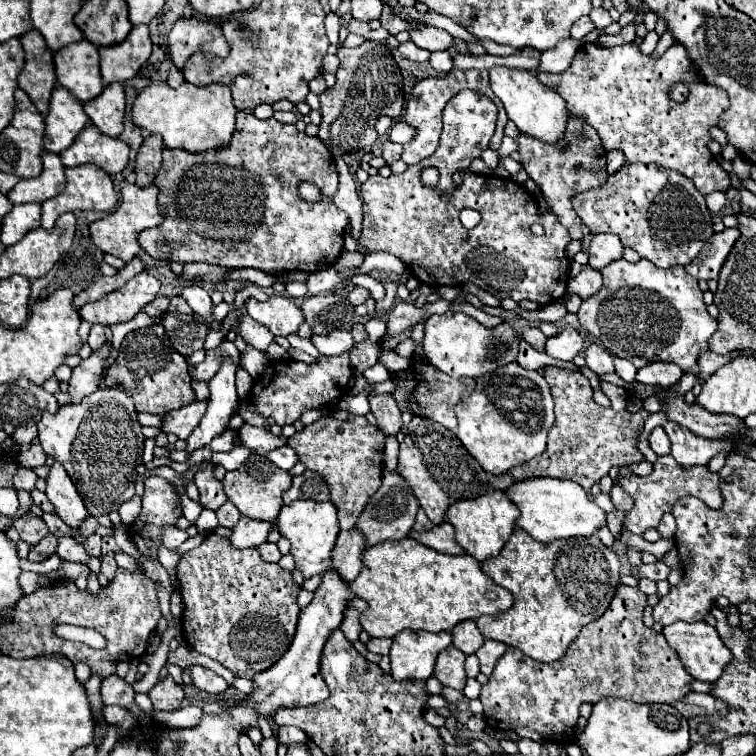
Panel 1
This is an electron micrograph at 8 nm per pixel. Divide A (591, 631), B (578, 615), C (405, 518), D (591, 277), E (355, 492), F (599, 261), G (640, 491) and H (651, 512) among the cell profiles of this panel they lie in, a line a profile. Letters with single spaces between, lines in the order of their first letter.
A
B
C
D
E
F
G H

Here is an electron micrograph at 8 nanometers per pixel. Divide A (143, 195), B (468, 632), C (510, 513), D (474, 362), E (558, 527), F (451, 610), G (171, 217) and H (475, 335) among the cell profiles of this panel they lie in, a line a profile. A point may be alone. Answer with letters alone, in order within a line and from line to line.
A
B
C
D H
E
F
G

